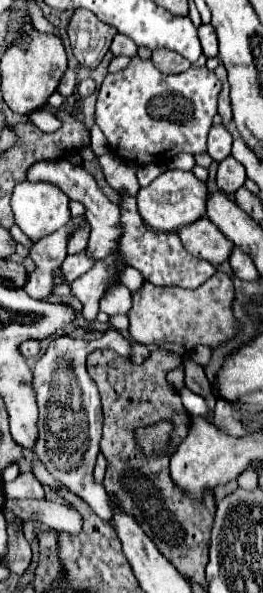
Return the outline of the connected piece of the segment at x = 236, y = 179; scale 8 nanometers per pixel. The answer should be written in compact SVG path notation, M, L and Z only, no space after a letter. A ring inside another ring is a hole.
M232 155L220 161L218 175L216 175L216 183L220 191L224 191L226 195L232 195L238 187L244 185L244 181L246 181L246 169L242 163L238 163Z

